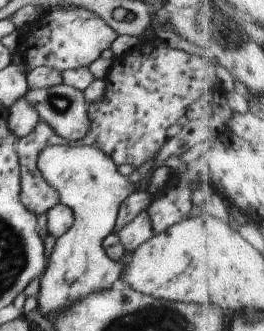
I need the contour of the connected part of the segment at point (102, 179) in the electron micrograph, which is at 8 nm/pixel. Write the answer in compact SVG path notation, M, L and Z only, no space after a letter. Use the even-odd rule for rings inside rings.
M46 146L36 158L36 167L45 179L45 182L59 195L58 201L67 205L73 213L72 225L55 239L53 251L47 261L45 270L39 279L38 313L50 315L66 305L72 305L79 298L86 297L92 292L107 290L118 277L123 266L128 263L130 254L124 251L123 257L117 262L112 261L104 253L102 239L110 234L114 227L114 219L120 202L132 191L136 191L138 182L132 176L123 178L117 173L113 161L102 151L90 146Z

